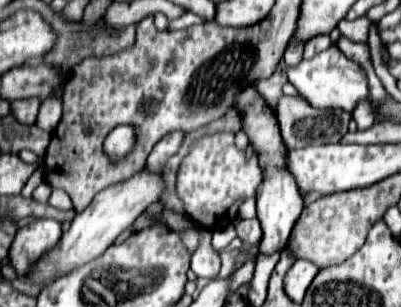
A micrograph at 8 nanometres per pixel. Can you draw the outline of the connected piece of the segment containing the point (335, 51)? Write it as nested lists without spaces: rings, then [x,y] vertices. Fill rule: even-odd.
[[[336,45],[314,55],[312,59],[302,59],[298,65],[288,67],[288,81],[314,107],[342,107],[346,111],[352,111],[360,99],[366,99],[370,95],[366,73],[360,69],[358,63],[350,61]]]

